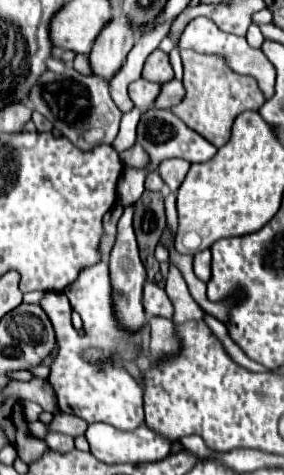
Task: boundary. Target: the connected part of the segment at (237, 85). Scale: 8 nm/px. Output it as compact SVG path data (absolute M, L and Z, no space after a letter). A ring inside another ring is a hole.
M181 51L183 61L183 85L185 85L185 99L173 107L171 111L189 125L195 133L205 137L215 147L223 147L229 141L231 125L235 117L243 111L257 111L265 97L257 87L257 81L249 75L239 75L231 71L221 57L209 57L193 51Z

